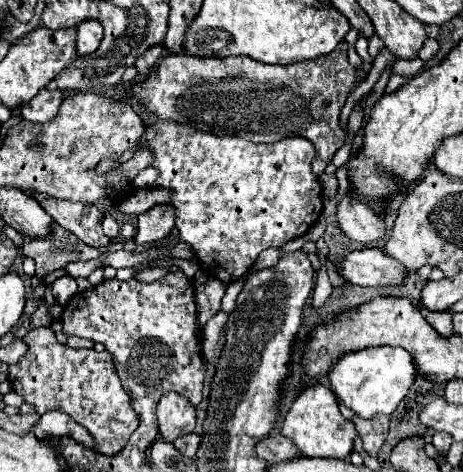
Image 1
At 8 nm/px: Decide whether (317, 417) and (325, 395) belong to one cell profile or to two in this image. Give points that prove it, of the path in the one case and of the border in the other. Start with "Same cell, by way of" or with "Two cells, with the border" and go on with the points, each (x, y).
Same cell, by way of (312, 411)

